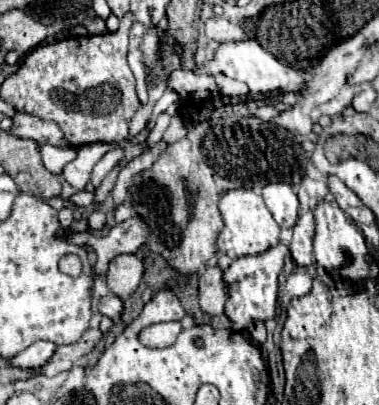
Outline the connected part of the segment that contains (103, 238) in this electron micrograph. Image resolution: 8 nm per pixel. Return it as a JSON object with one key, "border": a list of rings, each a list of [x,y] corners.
{"border":[[[131,217],[123,223],[117,223],[103,235],[92,235],[90,232],[71,233],[68,240],[78,246],[89,246],[97,253],[97,275],[107,273],[107,265],[113,257],[121,253],[135,253],[149,237],[149,225],[143,217]]]}

